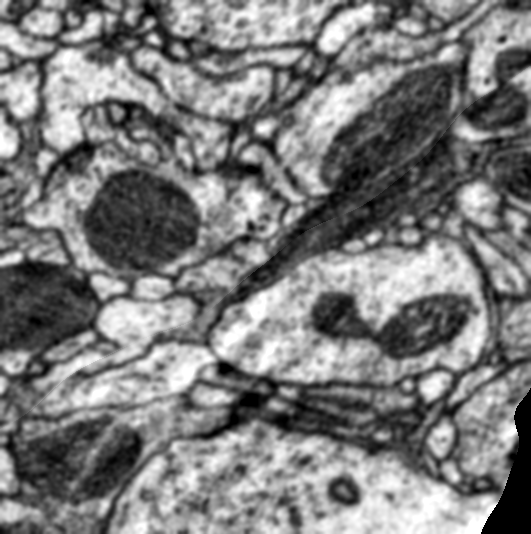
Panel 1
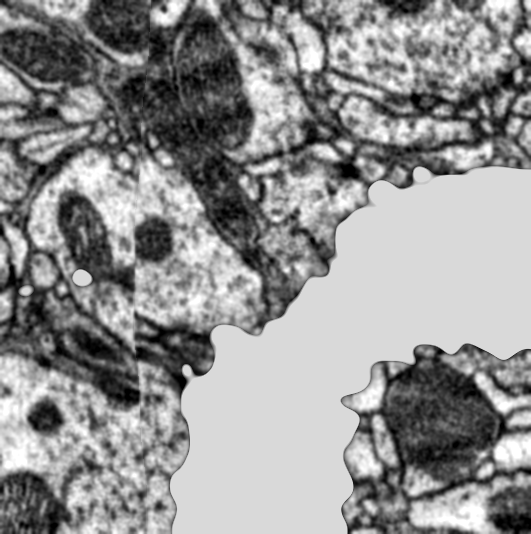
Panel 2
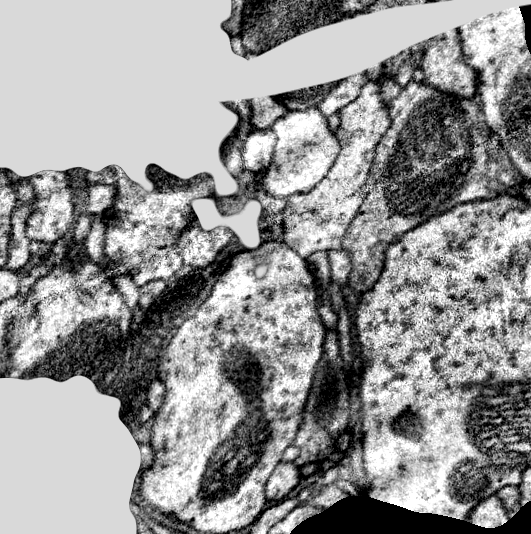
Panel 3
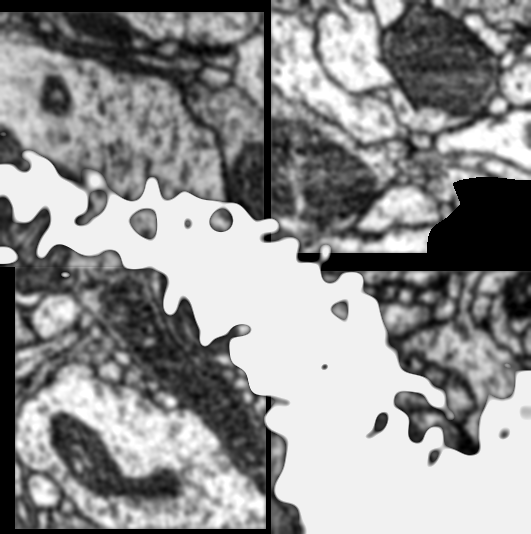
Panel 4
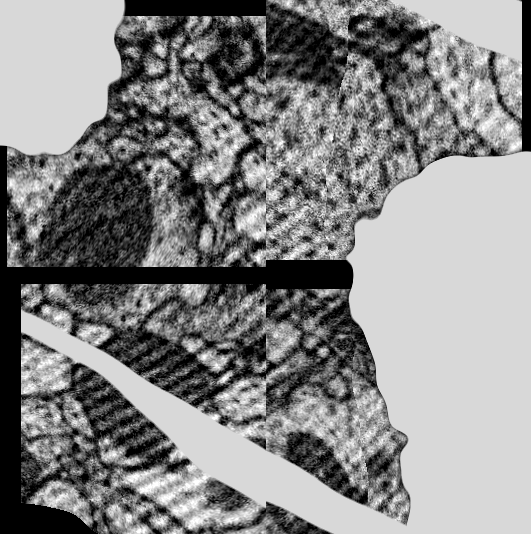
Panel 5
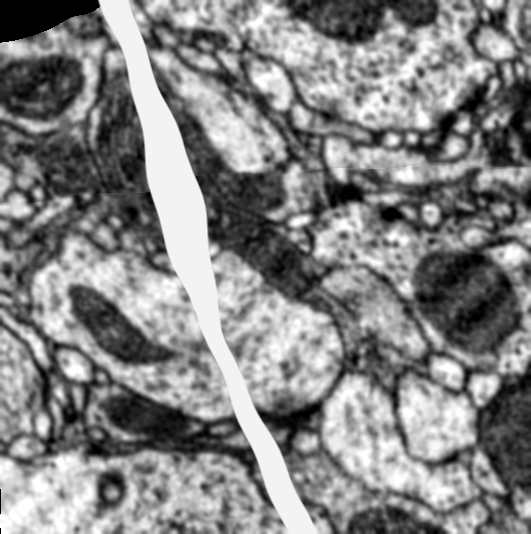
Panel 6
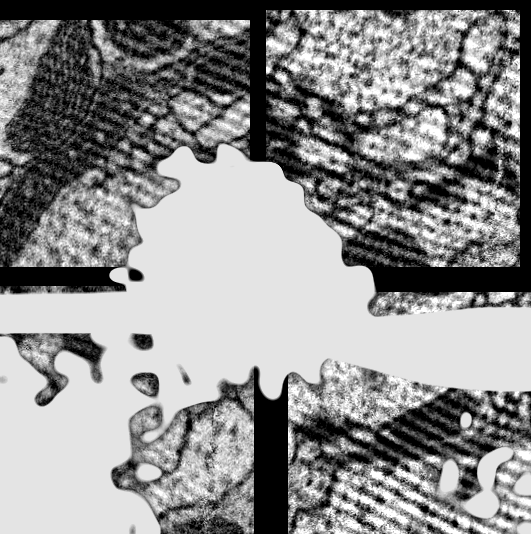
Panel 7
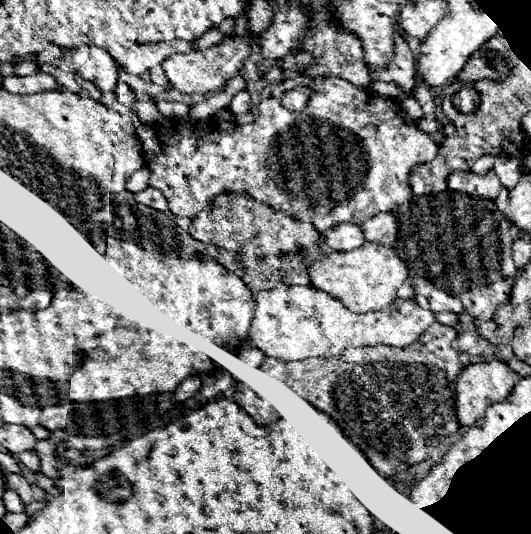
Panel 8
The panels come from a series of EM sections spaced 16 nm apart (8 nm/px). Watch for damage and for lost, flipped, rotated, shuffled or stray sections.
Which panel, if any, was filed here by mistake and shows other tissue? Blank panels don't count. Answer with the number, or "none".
none

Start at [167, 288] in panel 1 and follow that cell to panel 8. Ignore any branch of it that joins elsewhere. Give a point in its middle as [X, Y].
[342, 236]

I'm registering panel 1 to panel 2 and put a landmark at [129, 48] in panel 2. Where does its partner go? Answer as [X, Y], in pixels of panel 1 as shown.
[475, 123]

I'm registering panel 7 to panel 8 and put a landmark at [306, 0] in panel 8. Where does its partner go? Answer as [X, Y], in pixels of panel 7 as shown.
[289, 143]

